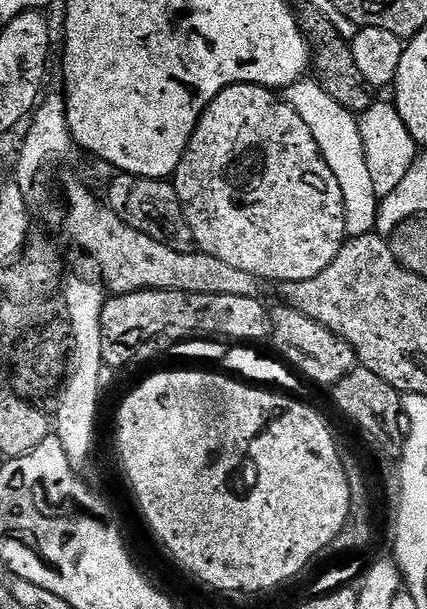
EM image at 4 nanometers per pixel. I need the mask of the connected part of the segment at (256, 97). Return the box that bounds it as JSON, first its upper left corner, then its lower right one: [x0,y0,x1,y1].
[174,84,348,285]

